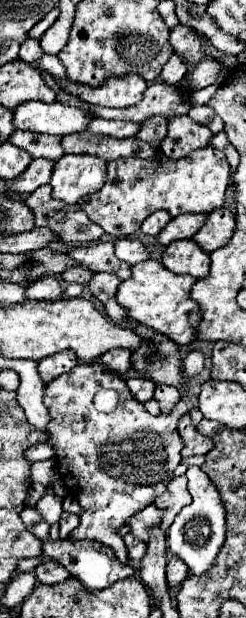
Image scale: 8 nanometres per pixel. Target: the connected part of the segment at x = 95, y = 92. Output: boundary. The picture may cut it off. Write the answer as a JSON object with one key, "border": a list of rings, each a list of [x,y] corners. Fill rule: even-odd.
{"border":[[[134,76],[110,78],[110,82],[106,82],[106,86],[98,86],[98,88],[82,86],[82,84],[76,84],[72,80],[62,80],[62,86],[66,88],[66,92],[70,92],[70,94],[74,94],[90,104],[108,106],[108,108],[134,106],[136,102],[142,100],[144,90],[148,88],[146,80],[134,78]]]}

